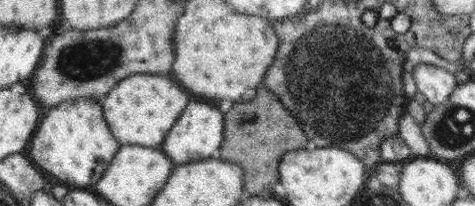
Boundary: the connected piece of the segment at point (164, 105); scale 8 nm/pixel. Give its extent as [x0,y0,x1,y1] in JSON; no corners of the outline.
[100,74,188,148]

